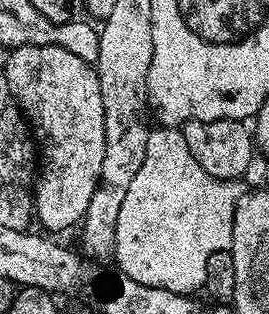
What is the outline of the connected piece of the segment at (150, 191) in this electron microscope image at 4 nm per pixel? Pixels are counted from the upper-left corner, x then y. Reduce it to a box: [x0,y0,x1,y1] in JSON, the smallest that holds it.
[113,129,245,294]

